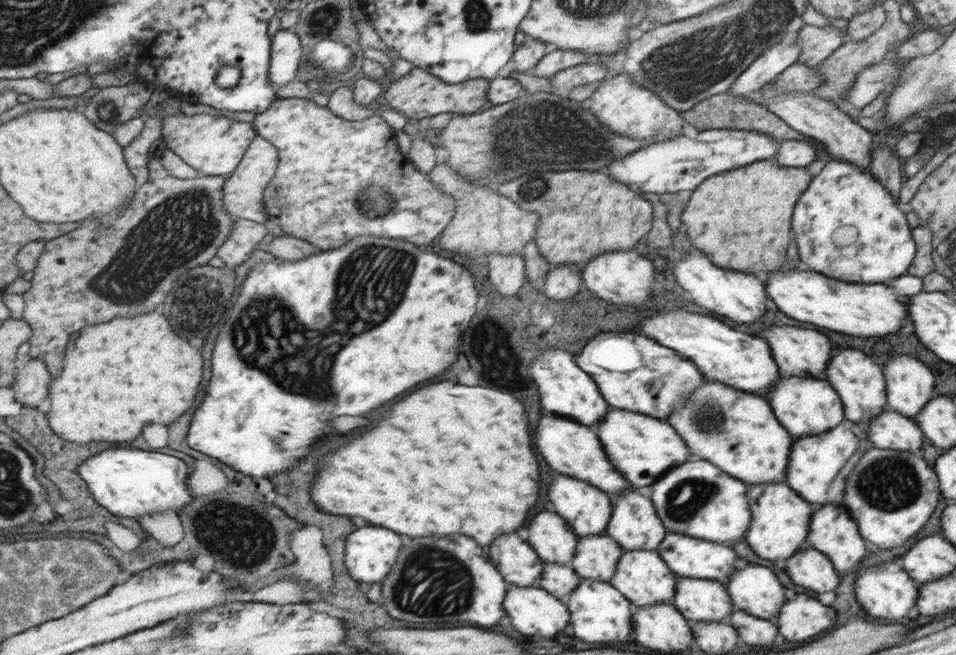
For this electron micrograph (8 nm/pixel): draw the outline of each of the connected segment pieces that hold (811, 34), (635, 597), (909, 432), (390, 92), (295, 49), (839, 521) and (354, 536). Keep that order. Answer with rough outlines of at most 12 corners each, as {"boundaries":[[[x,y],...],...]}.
{"boundaries":[[[803,26],[797,62],[819,66],[840,46],[845,33],[832,27]],[[625,550],[611,585],[634,607],[673,604],[678,576],[657,550]],[[887,410],[866,424],[873,446],[923,451],[913,419]],[[415,67],[390,85],[387,108],[410,119],[476,113],[488,78],[446,84]],[[293,29],[273,40],[276,90],[299,79],[305,47]],[[841,505],[815,506],[807,544],[838,573],[854,572],[868,552]],[[356,527],[346,568],[358,583],[382,583],[399,560],[400,536]]]}

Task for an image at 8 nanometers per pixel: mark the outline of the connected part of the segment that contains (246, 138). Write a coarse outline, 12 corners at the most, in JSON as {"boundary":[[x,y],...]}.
{"boundary":[[202,113],[165,118],[163,138],[208,176],[231,175],[254,122]]}

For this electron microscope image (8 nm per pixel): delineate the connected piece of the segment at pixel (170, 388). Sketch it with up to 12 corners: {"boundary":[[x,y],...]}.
{"boundary":[[160,314],[89,326],[51,386],[53,429],[134,442],[202,392]]}

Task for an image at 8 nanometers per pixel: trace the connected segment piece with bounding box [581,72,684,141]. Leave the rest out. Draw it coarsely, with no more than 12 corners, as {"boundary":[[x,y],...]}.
{"boundary":[[631,74],[607,76],[581,107],[620,136],[670,140],[683,117]]}

